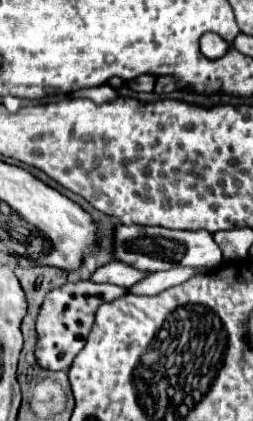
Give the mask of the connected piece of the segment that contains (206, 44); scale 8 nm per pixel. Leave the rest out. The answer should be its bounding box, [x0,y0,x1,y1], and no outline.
[201,33,227,59]

